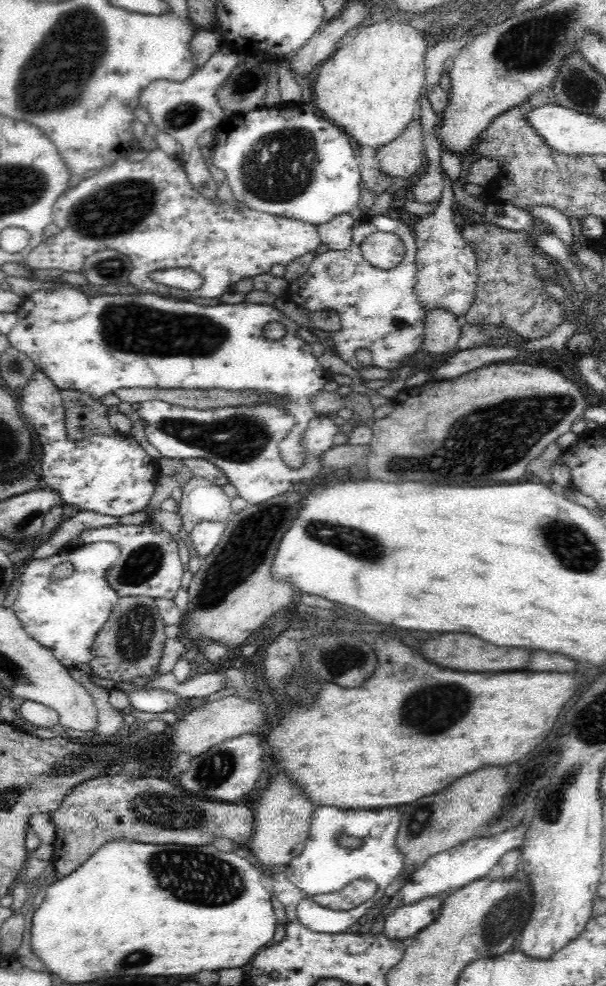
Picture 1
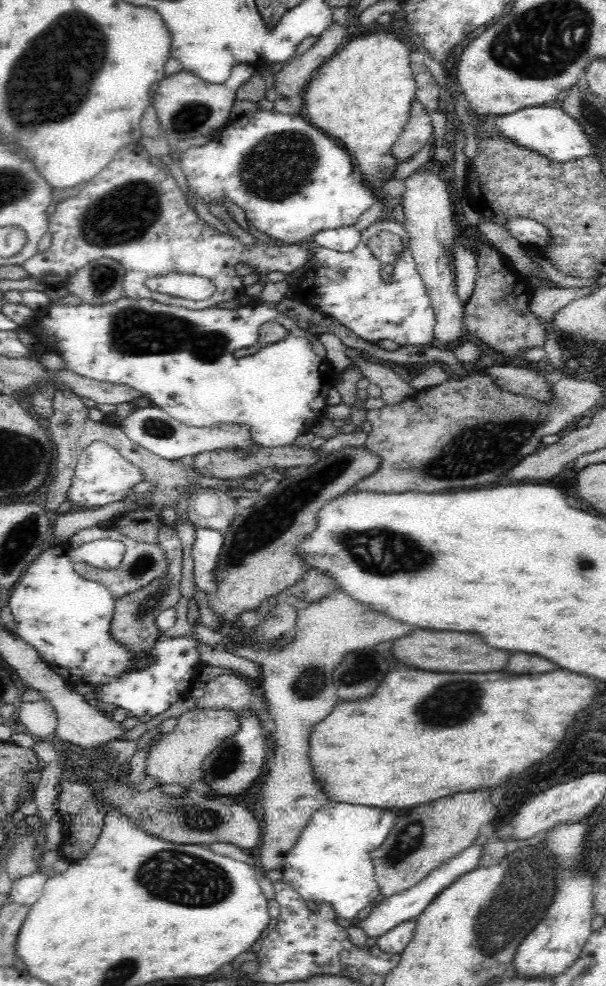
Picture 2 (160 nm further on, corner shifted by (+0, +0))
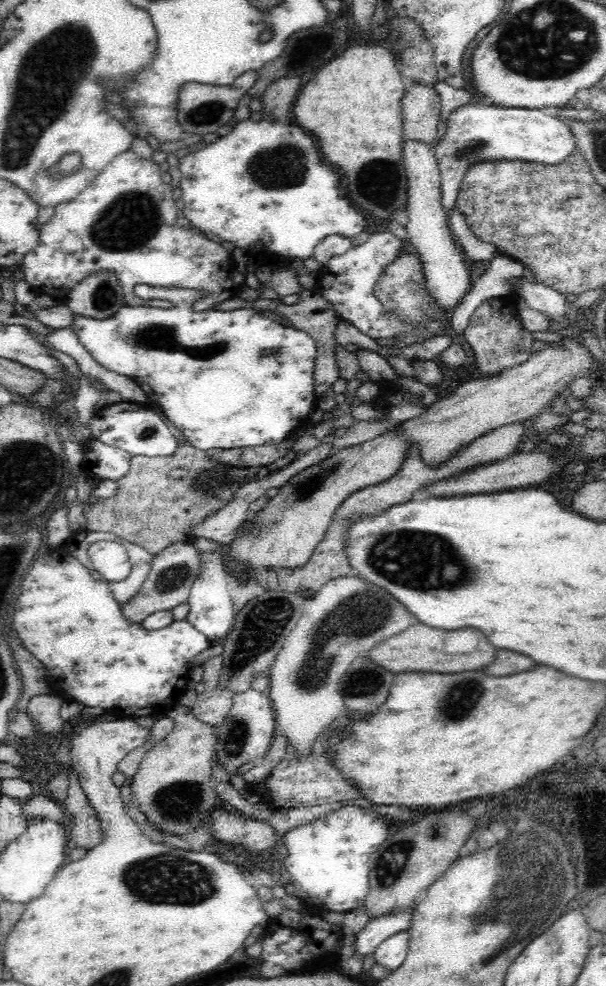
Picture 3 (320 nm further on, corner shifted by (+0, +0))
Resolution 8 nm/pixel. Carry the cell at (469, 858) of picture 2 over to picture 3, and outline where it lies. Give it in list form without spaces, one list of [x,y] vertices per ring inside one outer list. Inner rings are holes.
[[[412,908],[396,909],[387,915],[368,921],[367,925],[354,934],[352,946],[363,960],[369,955],[375,955],[379,944],[393,934],[406,931],[412,920]]]

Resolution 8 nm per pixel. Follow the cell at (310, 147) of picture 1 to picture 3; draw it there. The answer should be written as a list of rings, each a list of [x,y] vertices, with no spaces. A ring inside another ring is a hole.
[[[247,119],[234,124],[233,130],[223,137],[220,137],[213,143],[209,143],[203,150],[193,151],[183,158],[179,158],[179,169],[181,172],[181,183],[179,184],[179,190],[177,195],[184,201],[185,206],[181,213],[182,217],[192,225],[192,229],[195,228],[198,232],[204,231],[209,234],[210,237],[215,238],[217,241],[225,244],[232,242],[232,246],[236,250],[245,250],[246,256],[249,256],[250,250],[254,246],[259,245],[260,250],[263,253],[268,253],[272,256],[272,260],[268,265],[272,265],[274,262],[274,267],[277,265],[286,265],[286,259],[299,259],[305,263],[312,261],[315,246],[324,238],[330,236],[342,236],[343,238],[356,239],[362,234],[364,230],[364,224],[366,224],[366,218],[362,216],[362,212],[357,210],[348,200],[342,198],[340,194],[340,184],[342,184],[342,178],[338,171],[334,167],[328,165],[328,163],[322,160],[320,156],[320,151],[316,148],[314,144],[314,138],[304,132],[302,127],[298,128],[297,124],[293,124],[291,121],[286,122],[270,122],[266,120],[253,121],[252,119]]]

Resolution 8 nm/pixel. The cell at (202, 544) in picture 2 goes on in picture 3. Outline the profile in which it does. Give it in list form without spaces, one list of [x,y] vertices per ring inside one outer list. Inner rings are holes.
[[[201,552],[201,571],[199,577],[193,582],[190,594],[186,600],[189,607],[186,621],[196,630],[200,631],[206,639],[221,643],[224,636],[229,632],[236,610],[232,607],[232,599],[228,591],[228,576],[224,572],[223,558],[216,552]]]

